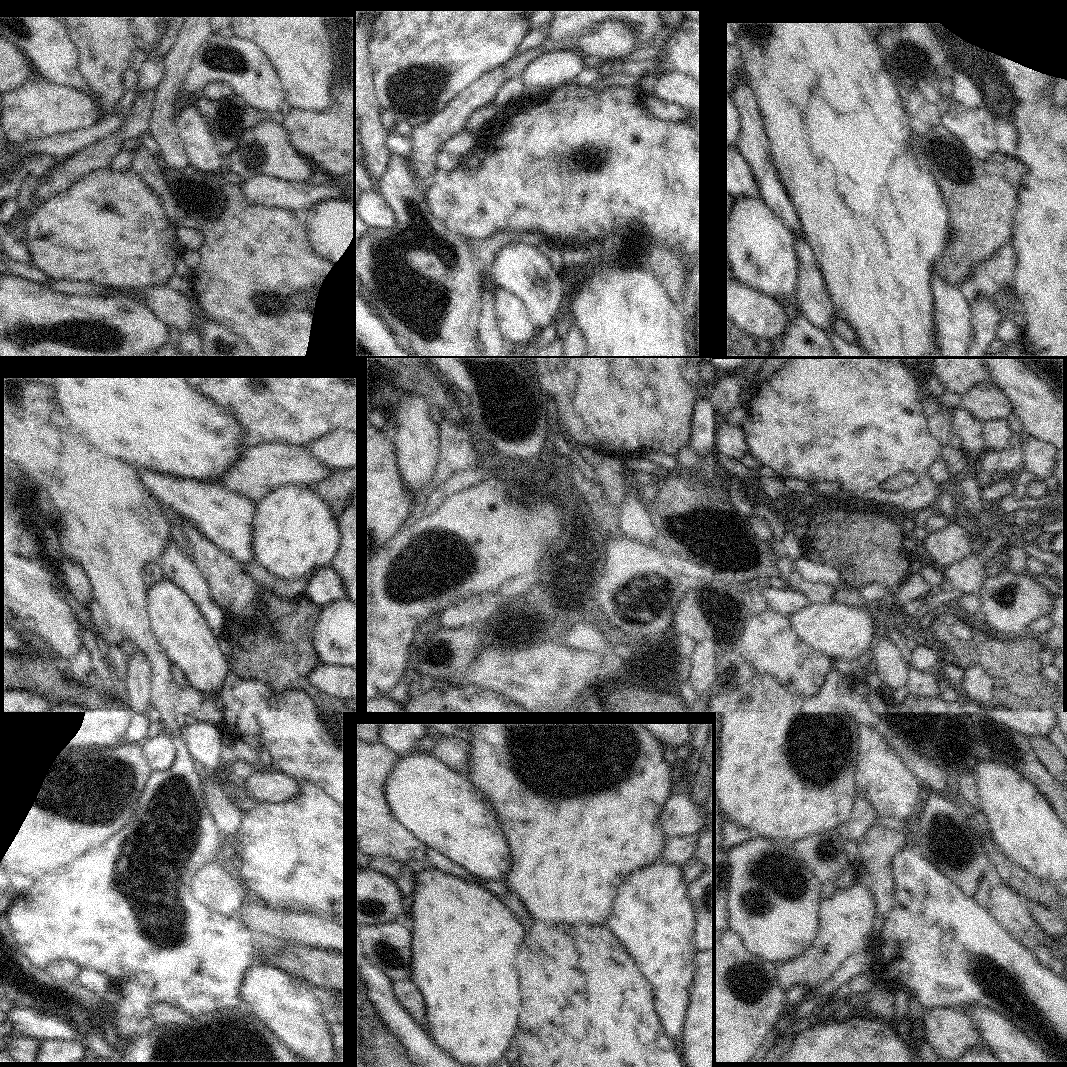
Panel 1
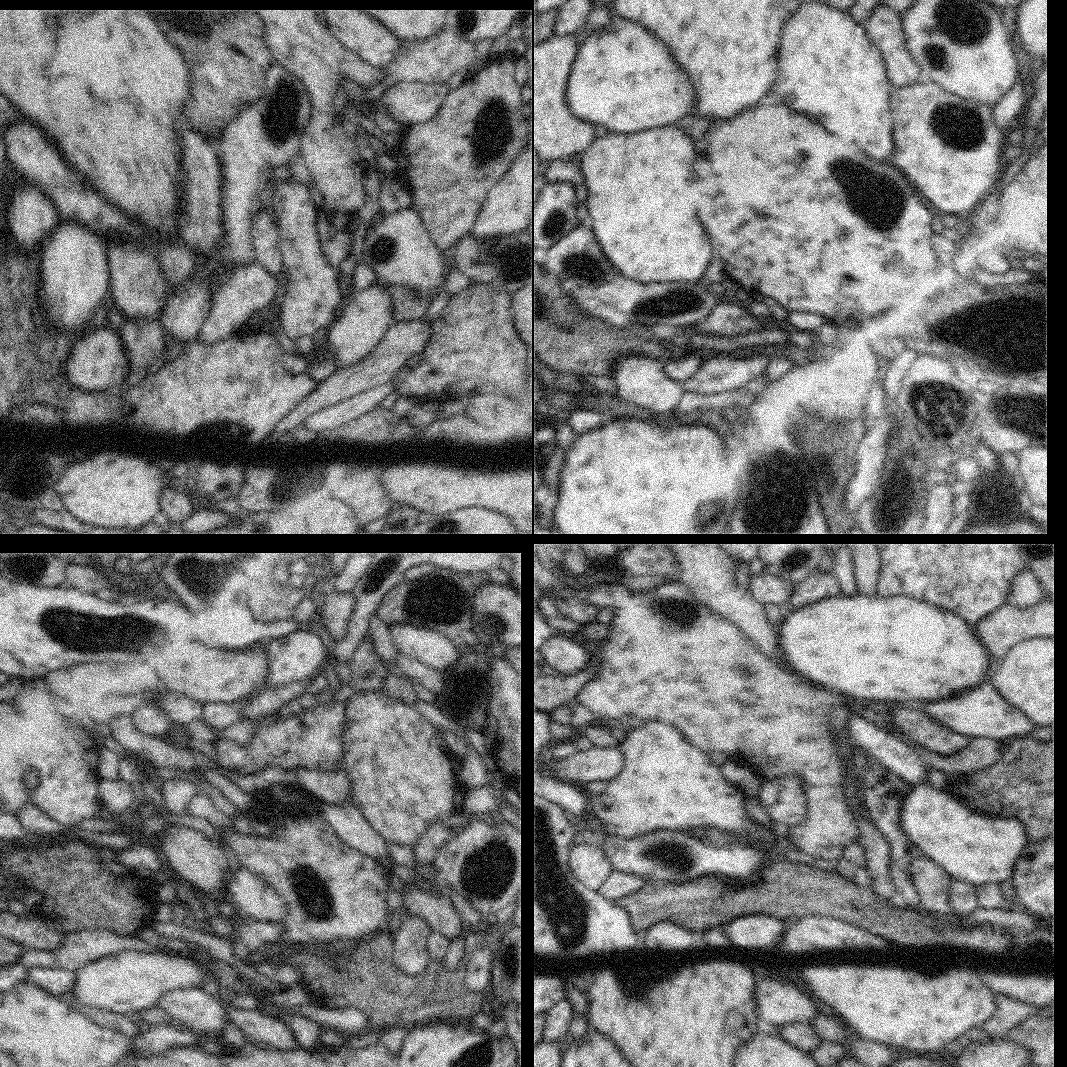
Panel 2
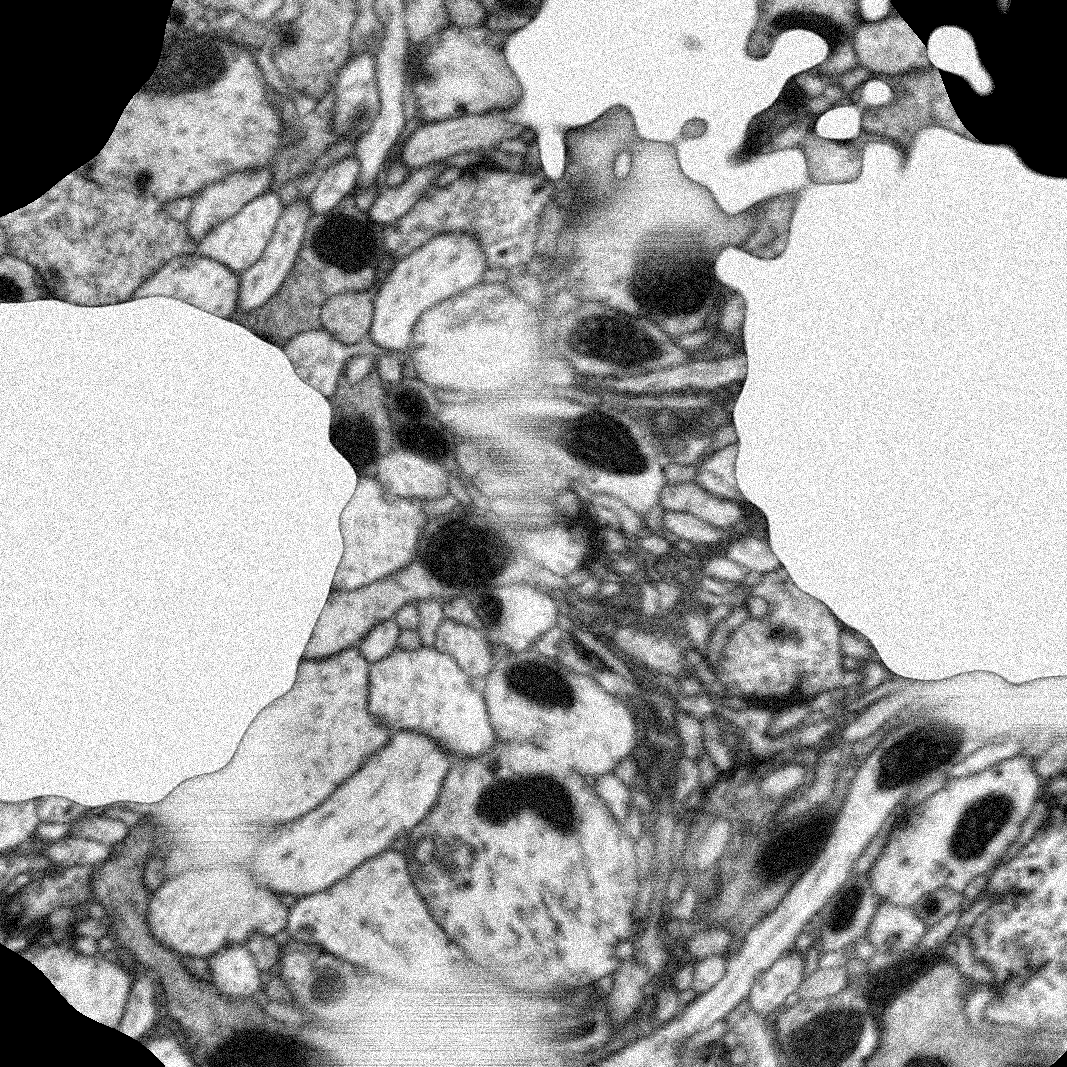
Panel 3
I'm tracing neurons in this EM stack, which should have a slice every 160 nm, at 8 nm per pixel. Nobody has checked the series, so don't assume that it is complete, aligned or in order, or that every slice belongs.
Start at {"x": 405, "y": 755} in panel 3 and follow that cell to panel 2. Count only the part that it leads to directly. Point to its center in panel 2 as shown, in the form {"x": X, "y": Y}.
{"x": 613, "y": 72}

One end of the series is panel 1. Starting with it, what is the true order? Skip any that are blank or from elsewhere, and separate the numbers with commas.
1, 2, 3

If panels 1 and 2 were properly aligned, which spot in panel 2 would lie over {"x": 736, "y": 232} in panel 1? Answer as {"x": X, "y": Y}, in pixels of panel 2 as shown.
{"x": 38, "y": 298}

